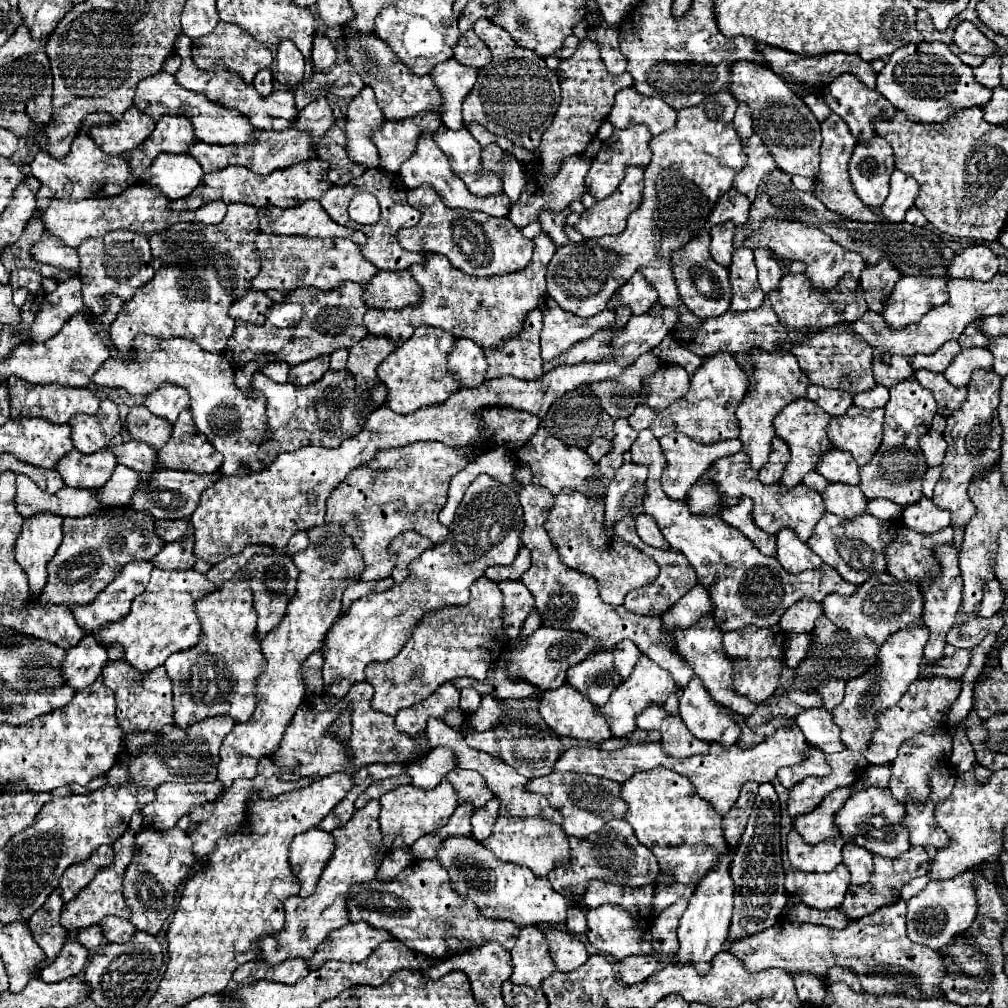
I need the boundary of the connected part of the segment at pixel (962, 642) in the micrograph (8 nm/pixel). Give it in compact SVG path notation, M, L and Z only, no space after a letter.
M1002 615L994 617L970 617L962 623L956 623L952 631L948 631L948 643L954 645L956 649L972 649L976 647L986 633L998 633L1004 625Z

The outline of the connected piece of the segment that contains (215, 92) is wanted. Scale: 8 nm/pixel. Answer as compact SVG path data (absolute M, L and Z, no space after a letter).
M180 33L180 39L176 39L176 55L182 57L182 65L176 73L176 83L182 85L184 89L194 91L194 93L202 93L216 105L240 111L240 115L246 115L248 121L256 129L276 129L276 131L280 131L280 129L286 129L296 119L298 111L294 107L294 95L290 91L272 91L268 97L260 97L252 85L244 83L244 79L240 75L226 69L224 65L216 65L216 67L210 67L210 69L198 69L196 63L192 61L190 49L192 49L192 39L188 39L188 35Z

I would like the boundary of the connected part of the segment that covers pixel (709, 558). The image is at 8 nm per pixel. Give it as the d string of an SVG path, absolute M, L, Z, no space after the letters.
M648 429L640 431L630 451L634 463L648 467L648 479L646 479L648 495L644 499L644 513L656 519L670 547L686 555L690 565L696 569L698 583L708 587L708 593L716 603L714 619L722 627L722 631L736 631L746 625L772 627L778 625L784 611L800 599L822 603L824 597L830 593L846 597L856 593L858 585L844 581L828 565L820 565L818 569L804 571L798 575L786 573L776 557L762 555L748 537L744 537L732 525L724 523L720 515L692 515L686 503L668 499L660 485L660 477L666 467L666 457L652 431Z

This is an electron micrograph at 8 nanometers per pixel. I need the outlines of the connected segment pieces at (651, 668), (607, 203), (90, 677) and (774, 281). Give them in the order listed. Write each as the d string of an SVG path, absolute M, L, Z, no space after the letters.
M642 655L638 665L634 667L630 679L626 683L622 683L610 695L610 699L604 707L596 707L596 713L604 715L604 719L608 721L608 727L612 731L612 737L622 739L636 729L636 717L640 715L640 711L644 711L644 707L648 707L648 703L662 705L668 699L668 695L672 695L672 693L676 693L676 683L674 683L672 675L668 671L664 671L660 665L656 665L654 661L650 661L646 655Z
M628 167L620 187L604 201L598 201L594 207L586 209L576 229L588 239L622 233L628 215L636 211L636 207L640 207L640 199L644 195L642 191L644 191L644 169Z
M84 635L76 647L66 651L66 659L60 665L60 675L64 675L66 685L72 689L84 689L98 679L106 661L106 649L100 647L92 635Z
M756 249L754 251L756 267L758 267L758 281L760 281L760 287L766 295L780 287L780 279L784 275L784 271L780 269L780 263L772 255L768 255L768 251L770 249Z

